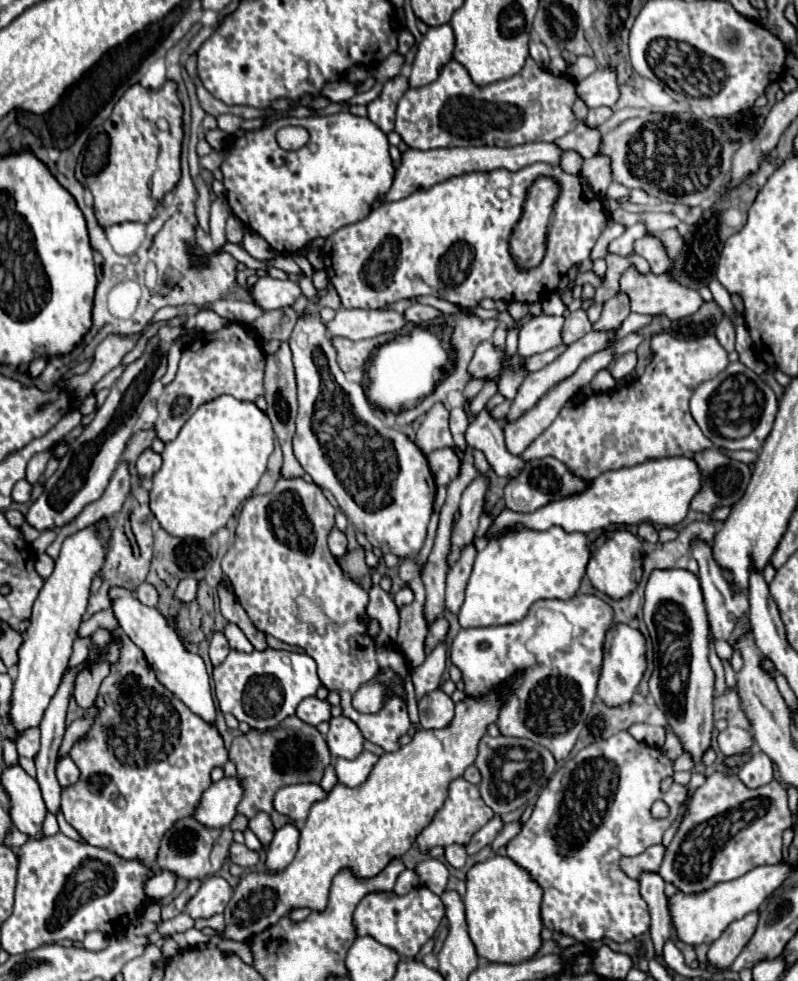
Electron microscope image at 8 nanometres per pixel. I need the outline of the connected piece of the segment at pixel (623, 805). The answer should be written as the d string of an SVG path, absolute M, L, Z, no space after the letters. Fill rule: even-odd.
M618 732L608 740L594 742L580 750L548 780L536 800L530 820L506 846L508 858L526 870L528 876L542 888L542 922L548 930L570 934L578 942L594 942L602 938L626 942L626 930L634 930L634 936L648 930L648 908L640 898L638 882L630 880L620 870L618 862L622 856L636 856L648 846L662 842L664 830L672 824L682 800L686 798L686 788L680 784L672 784L664 794L660 792L660 780L672 776L672 772L672 760L660 748L642 744L628 736L628 732ZM656 800L668 804L670 814L666 818L654 818L650 814Z

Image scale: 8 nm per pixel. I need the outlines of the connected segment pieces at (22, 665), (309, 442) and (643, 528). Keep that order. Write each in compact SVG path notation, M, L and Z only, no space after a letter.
M100 522L98 526L80 530L80 532L72 534L70 538L64 540L62 550L60 550L60 556L58 556L56 566L54 566L54 572L44 582L44 586L42 586L42 590L40 590L40 594L38 594L38 598L34 602L32 616L30 616L30 626L26 630L24 644L18 650L18 678L14 680L14 690L12 690L12 700L10 700L10 712L6 716L6 738L10 738L12 742L18 738L18 734L22 734L22 732L26 732L30 728L40 726L40 720L42 720L42 716L44 716L44 712L46 712L52 696L56 694L66 668L68 668L68 662L70 662L70 656L72 656L72 642L78 636L78 626L80 626L82 614L84 614L86 604L88 604L90 582L100 572L102 562L104 562L106 548L102 546L102 542L104 542L106 528L108 528L108 524L106 522Z
M298 316L288 344L292 350L298 380L298 418L294 434L296 460L320 488L332 492L338 506L372 546L380 548L384 554L392 552L398 558L416 556L426 540L426 528L432 516L436 494L436 484L432 472L428 470L426 458L420 454L420 450L416 450L416 444L408 440L400 430L386 428L382 424L382 420L374 414L374 408L368 402L360 384L346 380L346 374L336 362L336 348L328 338L326 324L320 316Z
M650 522L638 526L638 536L640 536L642 540L646 540L646 542L652 542L652 544L658 542L658 530L656 530Z

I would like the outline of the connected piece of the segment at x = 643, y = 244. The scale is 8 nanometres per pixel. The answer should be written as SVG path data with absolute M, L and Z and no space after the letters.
M644 236L644 238L636 240L634 242L634 252L648 260L650 270L654 274L660 274L668 268L668 256L664 254L664 248L660 246L660 240L656 240L652 236Z

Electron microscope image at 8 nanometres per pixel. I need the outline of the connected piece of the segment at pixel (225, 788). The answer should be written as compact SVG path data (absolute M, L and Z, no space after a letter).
M224 776L202 794L200 810L196 810L194 818L212 828L228 826L236 816L236 806L240 804L242 796L242 780L238 776Z

